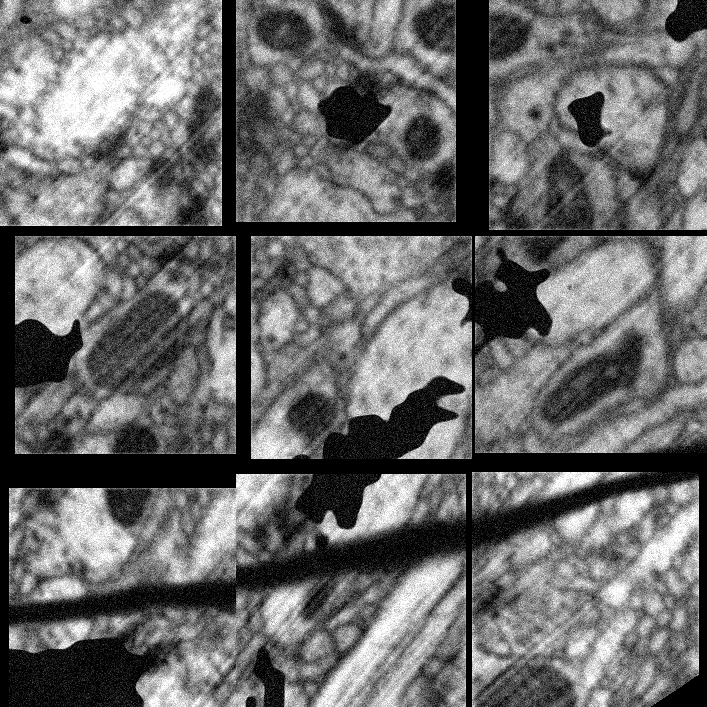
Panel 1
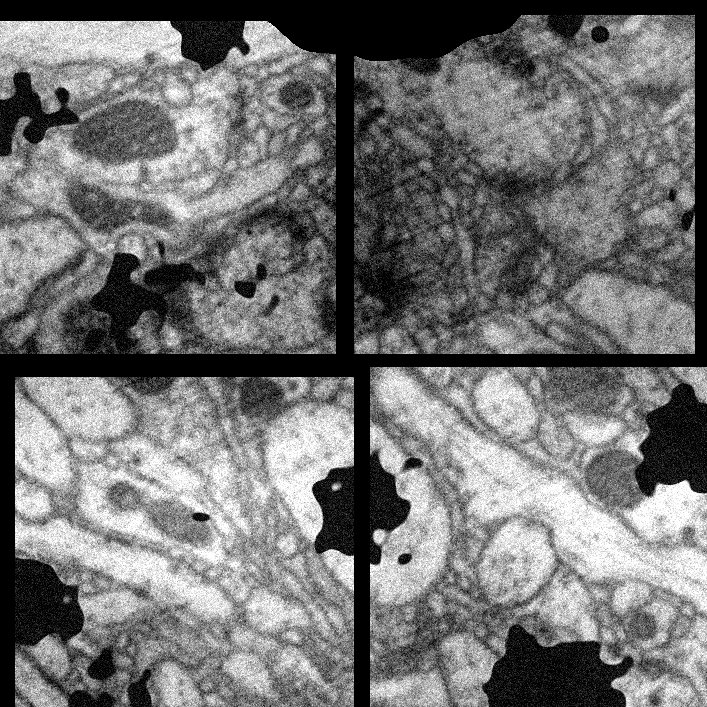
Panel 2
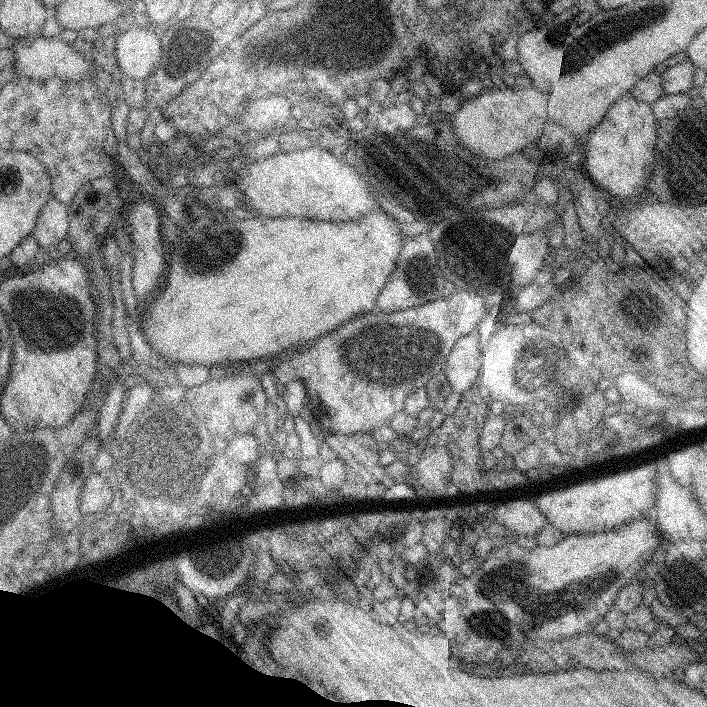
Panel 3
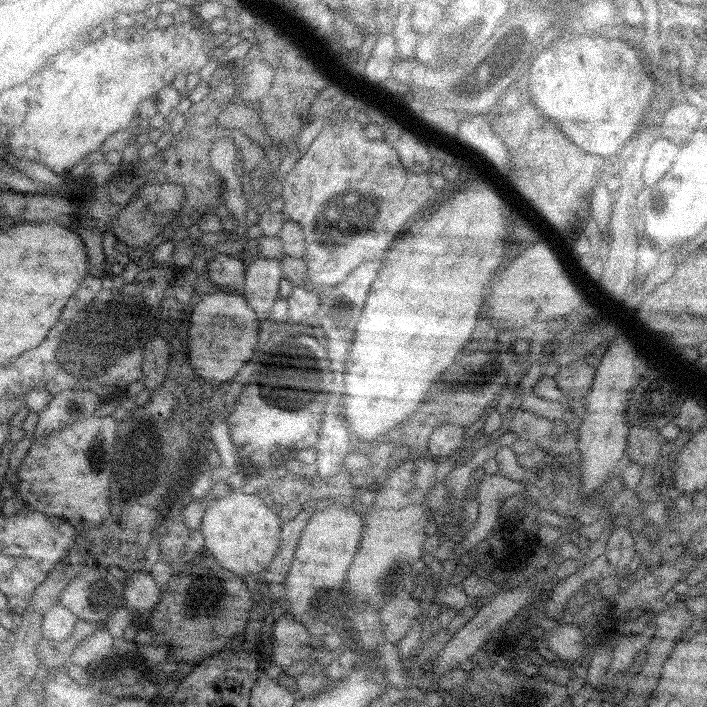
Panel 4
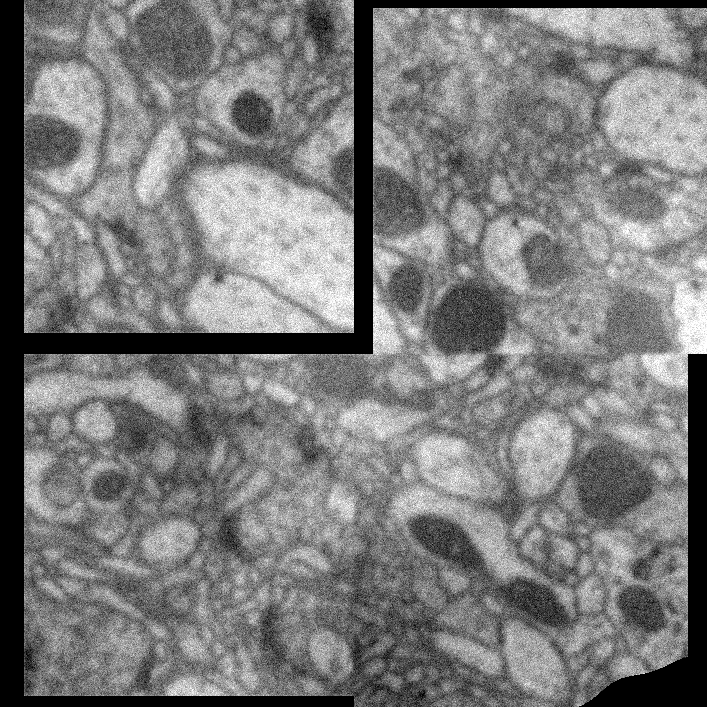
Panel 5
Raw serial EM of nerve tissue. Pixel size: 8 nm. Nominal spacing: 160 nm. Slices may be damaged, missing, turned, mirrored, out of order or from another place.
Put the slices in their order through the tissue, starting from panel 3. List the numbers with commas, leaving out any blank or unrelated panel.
3, 5, 4, 1, 2

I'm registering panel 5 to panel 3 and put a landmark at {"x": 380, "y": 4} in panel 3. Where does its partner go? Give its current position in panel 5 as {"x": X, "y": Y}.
{"x": 311, "y": 523}

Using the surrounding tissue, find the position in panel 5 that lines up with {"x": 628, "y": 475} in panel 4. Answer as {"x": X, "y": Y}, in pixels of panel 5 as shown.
{"x": 228, "y": 527}

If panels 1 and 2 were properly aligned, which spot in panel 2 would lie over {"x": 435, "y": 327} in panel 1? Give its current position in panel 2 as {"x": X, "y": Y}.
{"x": 276, "y": 415}

